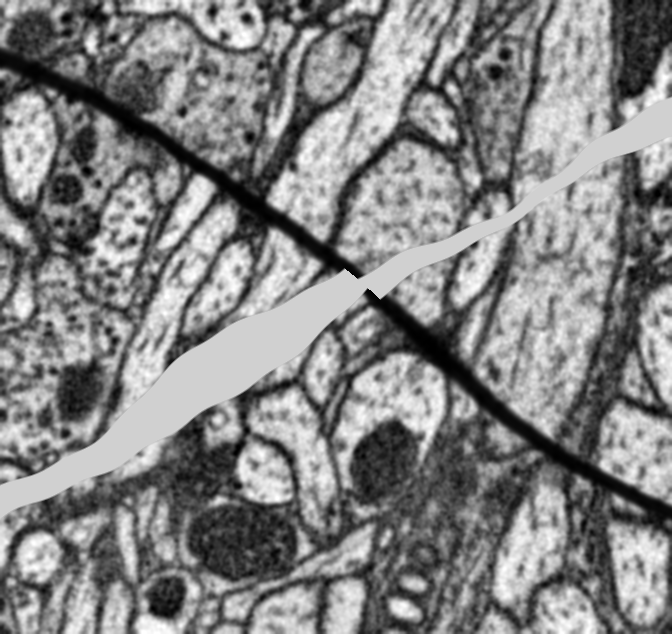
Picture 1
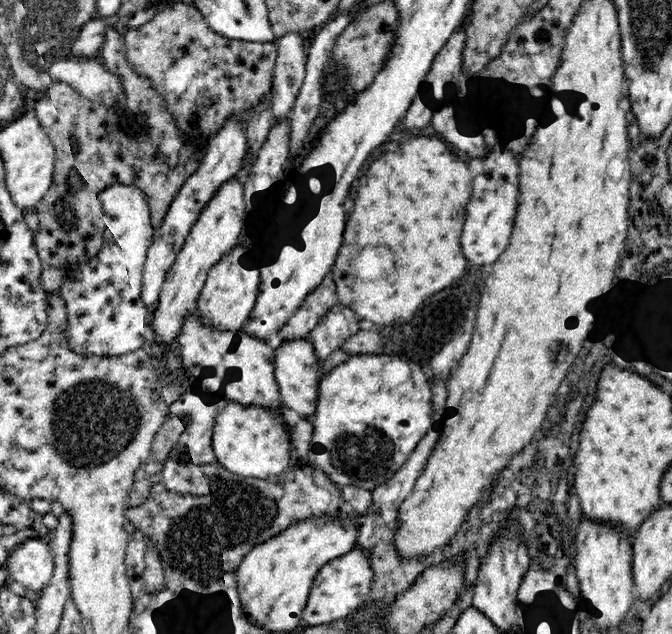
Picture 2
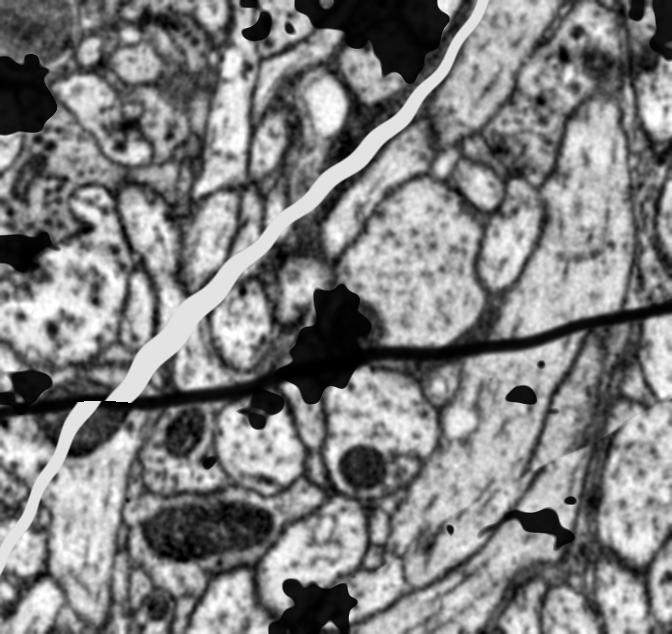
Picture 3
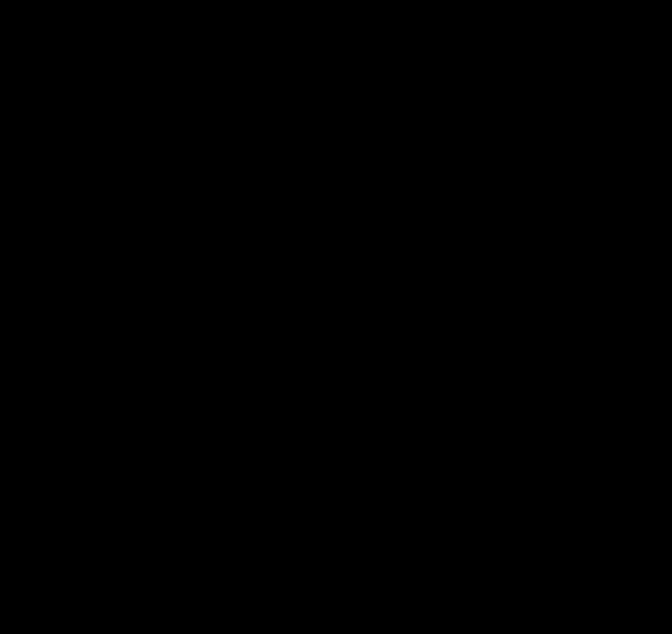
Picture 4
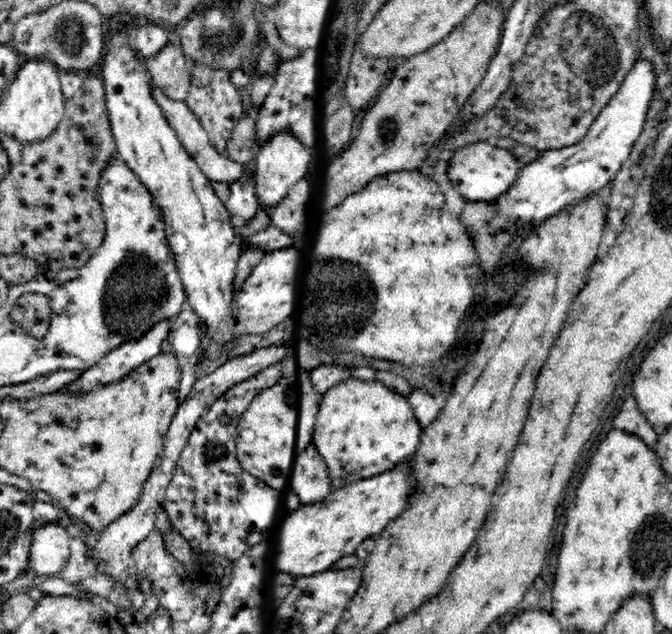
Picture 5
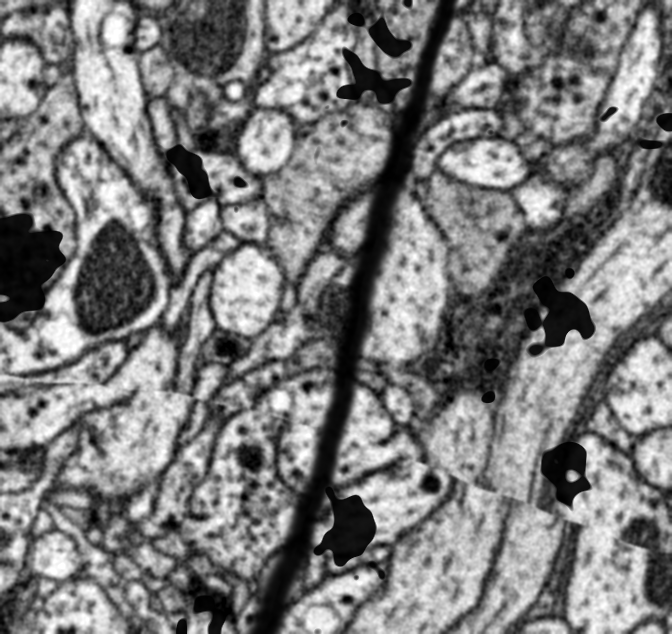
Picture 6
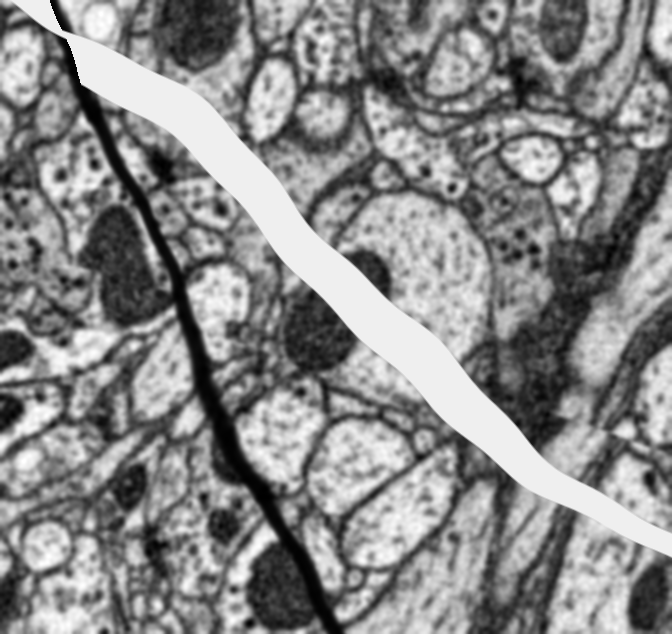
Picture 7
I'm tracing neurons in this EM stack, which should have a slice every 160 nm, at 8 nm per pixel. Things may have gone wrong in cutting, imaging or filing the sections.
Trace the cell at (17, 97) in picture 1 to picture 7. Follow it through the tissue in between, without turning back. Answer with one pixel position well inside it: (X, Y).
(17, 61)

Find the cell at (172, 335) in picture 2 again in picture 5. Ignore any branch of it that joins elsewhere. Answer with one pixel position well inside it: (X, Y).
(281, 163)

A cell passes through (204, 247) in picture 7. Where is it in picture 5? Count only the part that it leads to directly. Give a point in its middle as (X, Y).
(291, 216)

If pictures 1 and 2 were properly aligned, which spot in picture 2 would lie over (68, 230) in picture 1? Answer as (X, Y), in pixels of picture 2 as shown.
(75, 261)

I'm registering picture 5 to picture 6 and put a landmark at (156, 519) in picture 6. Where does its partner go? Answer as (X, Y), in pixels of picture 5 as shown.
(143, 511)

